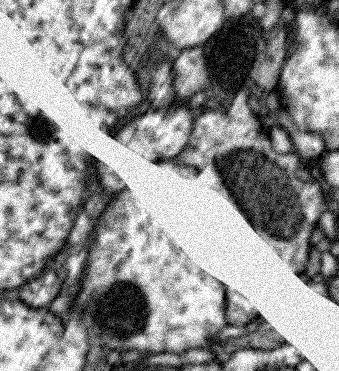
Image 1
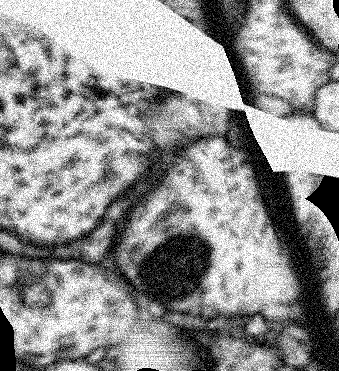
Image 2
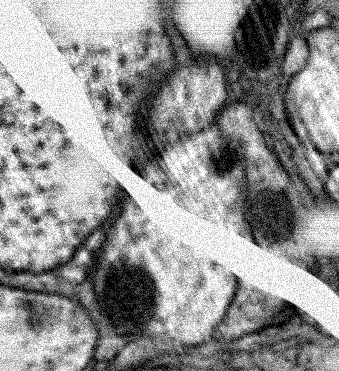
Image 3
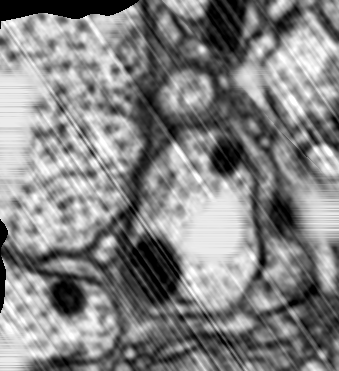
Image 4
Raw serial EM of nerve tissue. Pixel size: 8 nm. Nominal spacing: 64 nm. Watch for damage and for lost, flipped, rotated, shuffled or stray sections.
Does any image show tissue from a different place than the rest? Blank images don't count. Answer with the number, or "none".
none

